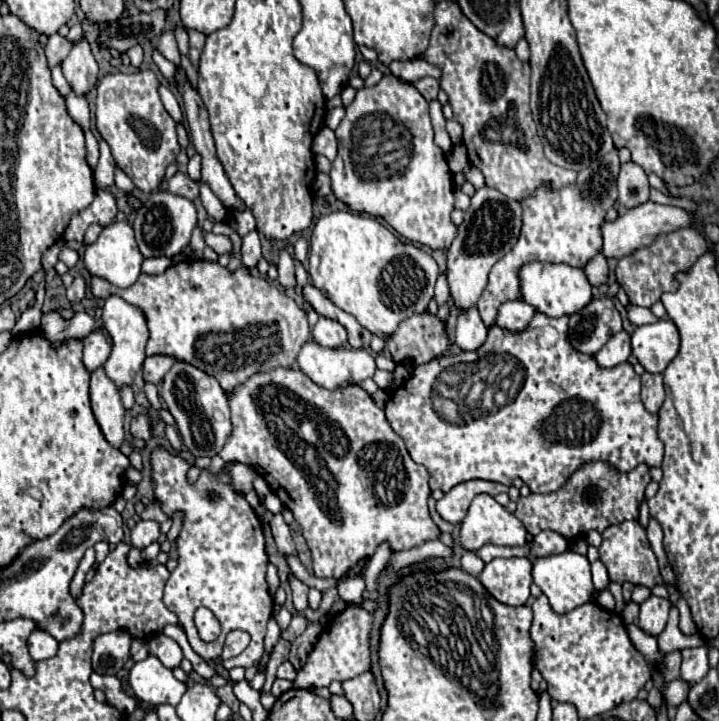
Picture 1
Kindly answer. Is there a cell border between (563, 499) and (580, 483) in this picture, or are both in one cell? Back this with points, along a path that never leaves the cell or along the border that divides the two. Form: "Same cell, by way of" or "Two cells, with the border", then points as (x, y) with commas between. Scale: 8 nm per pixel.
Same cell, by way of (574, 493)

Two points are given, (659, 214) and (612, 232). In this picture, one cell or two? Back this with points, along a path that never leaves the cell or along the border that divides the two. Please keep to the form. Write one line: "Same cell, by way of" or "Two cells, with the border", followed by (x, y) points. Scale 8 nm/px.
Same cell, by way of (635, 219)

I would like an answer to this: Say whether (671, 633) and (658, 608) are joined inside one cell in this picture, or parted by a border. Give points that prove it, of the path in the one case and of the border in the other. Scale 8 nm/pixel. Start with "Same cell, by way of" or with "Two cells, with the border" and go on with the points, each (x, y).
Two cells, with the border (657, 638), (665, 630), (665, 627), (667, 626), (672, 606)

